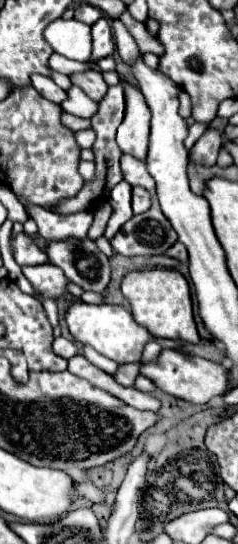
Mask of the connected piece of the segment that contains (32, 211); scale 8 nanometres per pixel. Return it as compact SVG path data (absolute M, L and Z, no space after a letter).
M27 206L27 214L37 222L39 234L47 242L61 242L61 240L85 240L87 232L93 222L93 210L81 210L73 214L57 214L43 208Z

